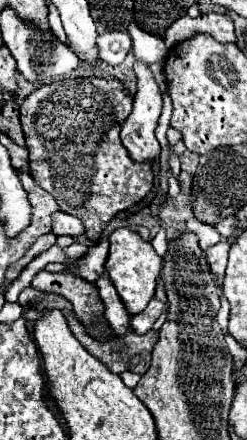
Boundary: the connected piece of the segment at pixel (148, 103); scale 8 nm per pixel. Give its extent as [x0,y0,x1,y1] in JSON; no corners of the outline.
[121,62,161,162]

